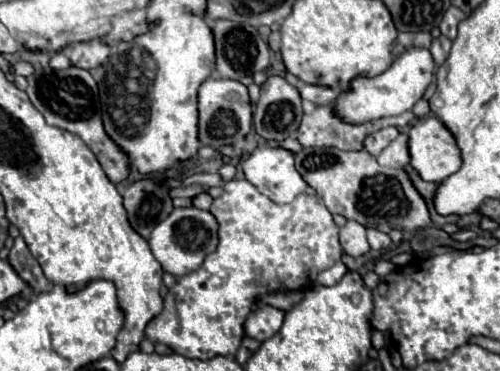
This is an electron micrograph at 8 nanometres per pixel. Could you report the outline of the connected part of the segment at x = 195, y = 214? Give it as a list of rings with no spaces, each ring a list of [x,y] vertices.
[[[181,207],[173,209],[169,217],[165,217],[149,235],[149,245],[155,259],[163,265],[163,269],[175,277],[187,275],[195,271],[203,259],[217,249],[219,235],[217,235],[217,219],[209,211],[201,211],[195,207]]]

